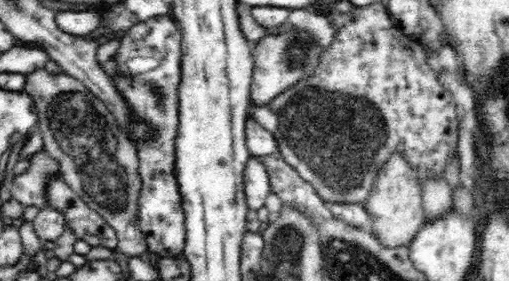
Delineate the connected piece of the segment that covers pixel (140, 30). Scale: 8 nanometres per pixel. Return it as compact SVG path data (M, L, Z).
M157 16L143 22L134 24L125 35L119 38L120 46L116 50L117 67L121 76L111 76L111 82L119 89L129 102L130 110L139 121L145 121L155 134L151 140L131 140L137 147L139 159L139 174L142 180L142 188L139 194L139 212L137 212L137 223L139 229L144 232L145 241L149 251L153 251L163 259L174 257L183 253L186 243L186 224L184 210L182 209L182 198L178 189L177 179L174 177L174 137L177 134L179 106L178 92L181 82L181 31L178 24L171 16Z

